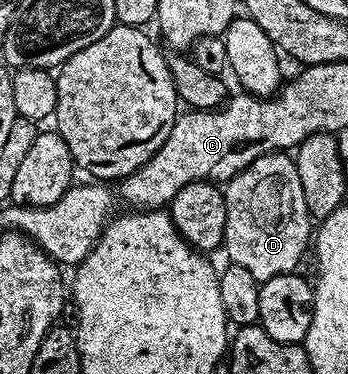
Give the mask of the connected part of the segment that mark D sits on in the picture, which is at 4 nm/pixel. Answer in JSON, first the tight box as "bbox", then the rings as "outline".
{"bbox":[223,152,311,283],"outline":[[[288,152],[268,153],[233,176],[224,186],[227,227],[223,253],[232,264],[244,267],[260,283],[275,275],[292,273],[311,245],[311,216],[299,172]]]}

